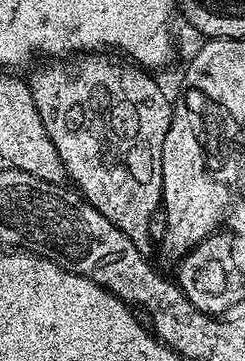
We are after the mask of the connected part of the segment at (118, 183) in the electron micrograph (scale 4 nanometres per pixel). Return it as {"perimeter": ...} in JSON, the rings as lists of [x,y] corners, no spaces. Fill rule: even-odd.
{"perimeter":[[[82,53],[46,63],[28,77],[44,129],[64,163],[66,174],[86,202],[116,225],[136,249],[145,252],[151,242],[150,215],[161,208],[163,145],[170,127],[173,102],[147,70],[116,55]]]}

